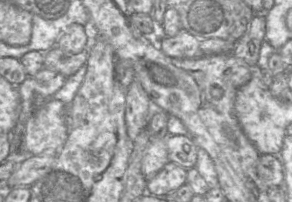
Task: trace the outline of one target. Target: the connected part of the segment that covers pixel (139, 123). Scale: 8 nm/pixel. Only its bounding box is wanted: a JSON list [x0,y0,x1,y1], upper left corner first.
[125,80,151,141]

